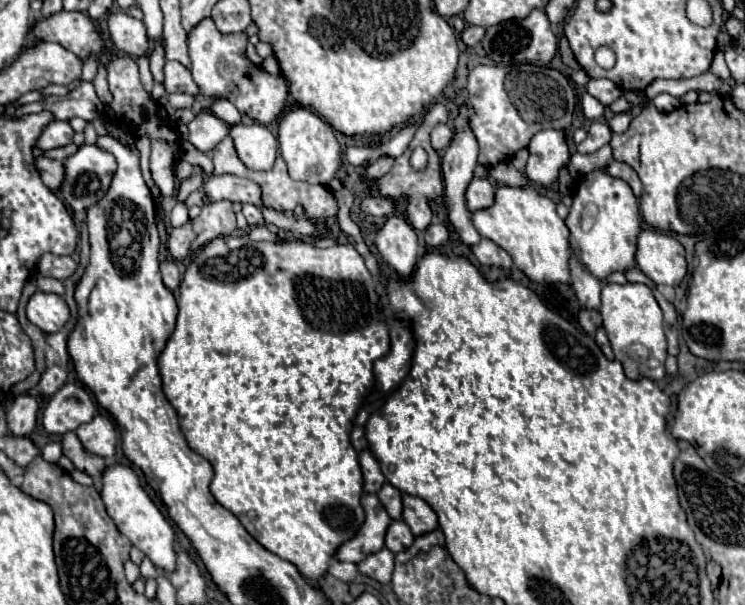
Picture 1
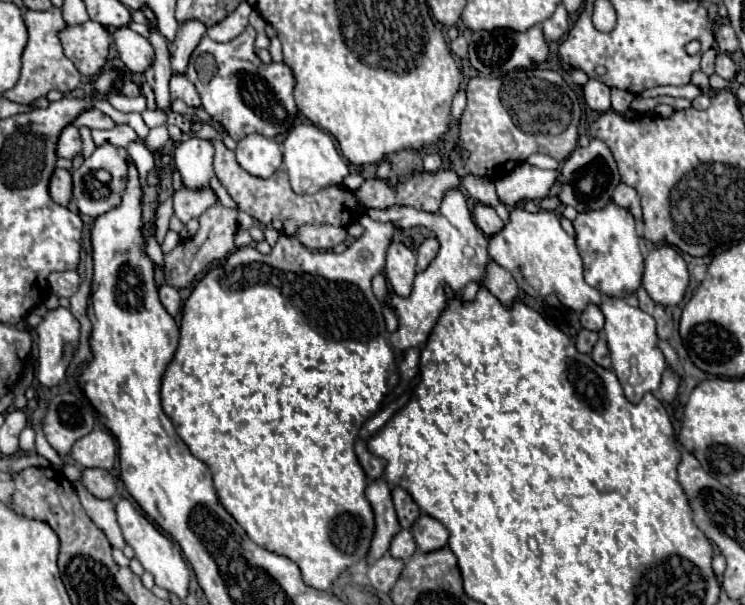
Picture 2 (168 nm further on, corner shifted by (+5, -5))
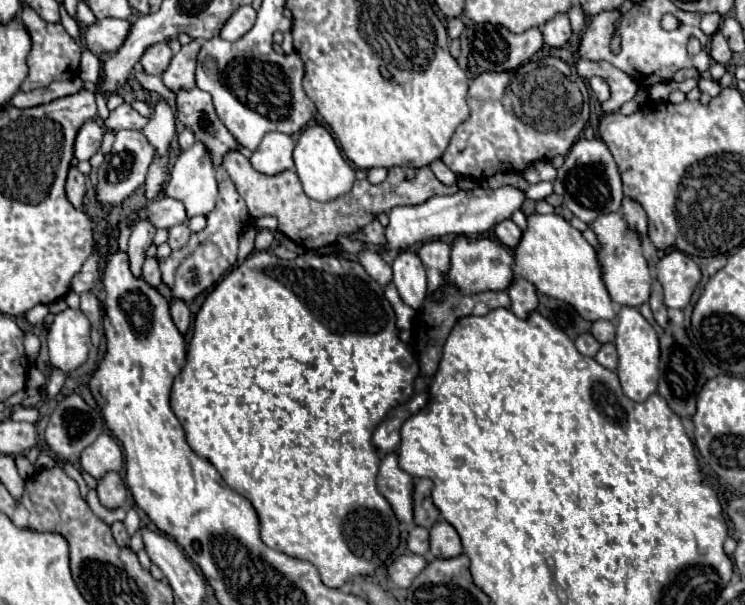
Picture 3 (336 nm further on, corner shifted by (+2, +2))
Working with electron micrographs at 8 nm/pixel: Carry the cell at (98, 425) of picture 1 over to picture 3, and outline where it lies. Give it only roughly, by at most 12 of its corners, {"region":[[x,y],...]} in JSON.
{"region":[[110,433],[88,445],[80,465],[94,479],[120,471],[122,451]]}

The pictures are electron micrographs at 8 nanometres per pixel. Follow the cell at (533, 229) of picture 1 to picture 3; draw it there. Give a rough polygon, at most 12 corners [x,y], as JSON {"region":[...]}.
{"region":[[528,215],[514,273],[586,321],[616,317],[596,249]]}

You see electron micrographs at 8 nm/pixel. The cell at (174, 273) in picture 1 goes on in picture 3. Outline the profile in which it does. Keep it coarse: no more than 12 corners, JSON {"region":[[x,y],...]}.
{"region":[[172,297],[170,313],[178,331],[190,327],[190,309],[182,299]]}

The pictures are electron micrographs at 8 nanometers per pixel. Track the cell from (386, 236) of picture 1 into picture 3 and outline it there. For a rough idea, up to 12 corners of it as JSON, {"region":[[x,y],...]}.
{"region":[[414,251],[394,263],[394,285],[406,305],[420,309],[426,273]]}

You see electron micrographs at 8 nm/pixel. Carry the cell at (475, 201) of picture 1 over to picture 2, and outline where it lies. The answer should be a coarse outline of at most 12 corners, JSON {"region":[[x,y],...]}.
{"region":[[475,204],[475,224],[489,238],[505,222],[491,206]]}

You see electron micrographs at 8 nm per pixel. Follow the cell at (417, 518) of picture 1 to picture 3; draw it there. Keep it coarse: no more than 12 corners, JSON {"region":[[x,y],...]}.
{"region":[[444,519],[430,529],[430,553],[462,553],[456,529]]}

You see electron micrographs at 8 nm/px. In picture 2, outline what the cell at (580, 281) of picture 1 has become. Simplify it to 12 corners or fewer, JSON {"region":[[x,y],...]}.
{"region":[[597,306],[581,312],[581,326],[601,332],[605,318]]}

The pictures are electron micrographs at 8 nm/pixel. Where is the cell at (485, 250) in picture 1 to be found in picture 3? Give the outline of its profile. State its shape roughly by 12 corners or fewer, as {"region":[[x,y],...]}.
{"region":[[514,277],[506,289],[510,311],[526,317],[536,309],[538,297],[532,283]]}

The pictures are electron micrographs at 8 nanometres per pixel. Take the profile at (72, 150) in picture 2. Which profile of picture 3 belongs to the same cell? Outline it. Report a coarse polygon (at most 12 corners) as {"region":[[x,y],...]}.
{"region":[[94,119],[80,127],[74,157],[88,161],[100,149],[104,129]]}

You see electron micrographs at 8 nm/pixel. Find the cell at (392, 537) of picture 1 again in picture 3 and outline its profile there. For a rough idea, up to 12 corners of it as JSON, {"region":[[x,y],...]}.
{"region":[[414,527],[406,547],[416,555],[428,555],[428,529]]}

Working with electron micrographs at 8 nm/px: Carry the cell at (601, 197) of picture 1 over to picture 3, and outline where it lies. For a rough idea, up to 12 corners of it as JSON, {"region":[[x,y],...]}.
{"region":[[620,213],[588,227],[604,285],[618,305],[646,303],[640,235]]}

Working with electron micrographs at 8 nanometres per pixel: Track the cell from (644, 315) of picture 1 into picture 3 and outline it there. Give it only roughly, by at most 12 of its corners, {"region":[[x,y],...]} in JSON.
{"region":[[620,307],[620,385],[632,401],[656,393],[660,347],[636,307]]}

